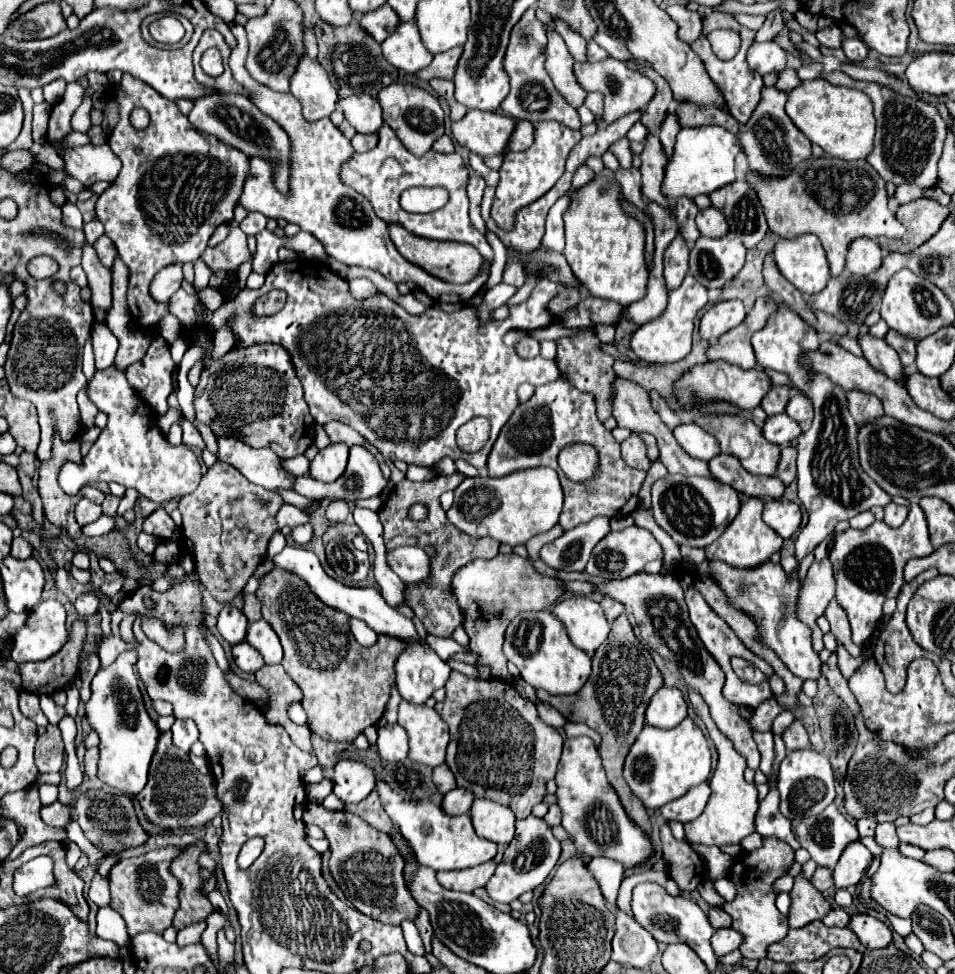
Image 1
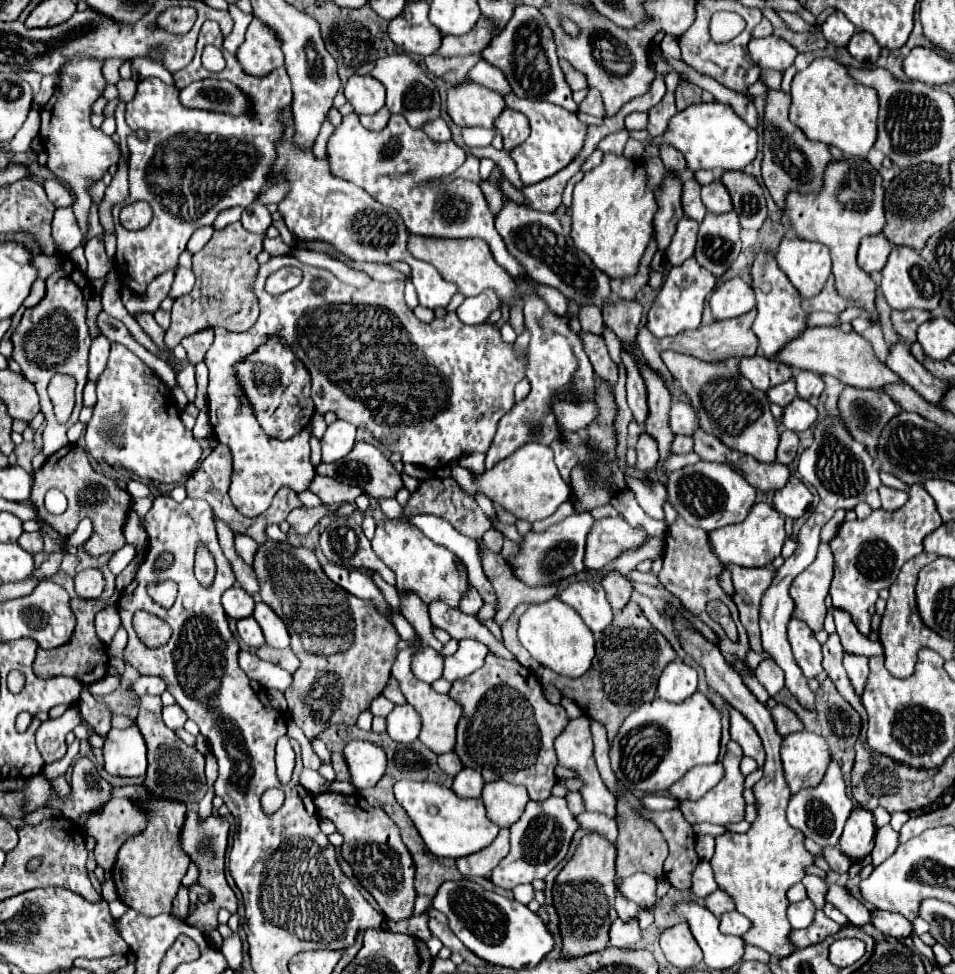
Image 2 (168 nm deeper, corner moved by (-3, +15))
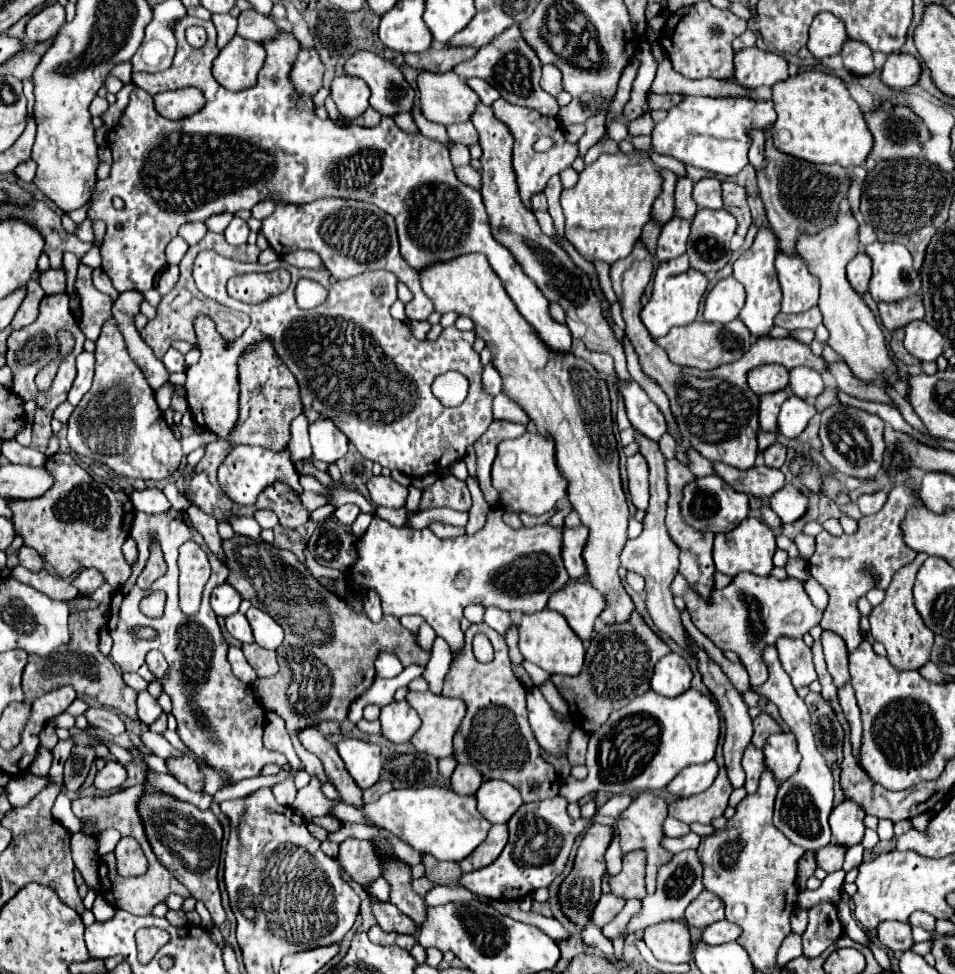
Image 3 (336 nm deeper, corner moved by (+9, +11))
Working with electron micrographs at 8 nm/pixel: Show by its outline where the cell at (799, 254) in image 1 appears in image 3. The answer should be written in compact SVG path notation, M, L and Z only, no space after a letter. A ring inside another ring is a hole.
M780 253L776 259L776 271L784 293L782 313L802 313L818 305L818 279L808 273L798 255L786 257Z

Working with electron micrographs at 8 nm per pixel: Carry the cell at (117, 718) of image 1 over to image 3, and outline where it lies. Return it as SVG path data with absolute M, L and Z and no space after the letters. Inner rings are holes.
M106 763L106 767L102 771L98 771L98 775L94 777L94 787L108 791L112 787L122 785L122 781L126 779L126 769L120 763Z

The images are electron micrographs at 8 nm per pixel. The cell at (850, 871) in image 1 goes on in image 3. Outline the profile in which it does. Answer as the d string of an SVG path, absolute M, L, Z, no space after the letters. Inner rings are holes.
M844 799L842 803L838 803L830 813L830 827L834 841L846 847L860 843L866 829L862 823L864 815L866 815L864 809L852 799Z

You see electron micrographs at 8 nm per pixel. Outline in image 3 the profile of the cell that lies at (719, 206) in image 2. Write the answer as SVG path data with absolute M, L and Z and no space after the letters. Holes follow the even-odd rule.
M714 177L700 179L694 185L694 201L698 203L698 209L722 209L722 189L720 181Z

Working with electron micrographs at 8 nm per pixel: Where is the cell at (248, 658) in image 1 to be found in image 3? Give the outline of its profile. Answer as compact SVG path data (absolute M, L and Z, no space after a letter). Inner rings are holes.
M234 613L230 617L226 617L226 629L232 637L236 637L240 643L252 643L254 637L252 637L252 629L250 629L250 623L246 619L246 615L242 613Z

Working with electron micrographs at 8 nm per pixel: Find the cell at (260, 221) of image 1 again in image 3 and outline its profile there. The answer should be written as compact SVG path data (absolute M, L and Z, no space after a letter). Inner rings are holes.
M234 217L224 231L224 237L230 245L242 245L242 243L246 243L248 233L250 233L250 229L248 229L246 221L240 219L240 217Z

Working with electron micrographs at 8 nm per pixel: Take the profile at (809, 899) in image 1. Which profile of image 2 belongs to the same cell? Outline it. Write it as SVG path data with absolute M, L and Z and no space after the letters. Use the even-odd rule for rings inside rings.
M804 899L800 903L792 903L788 907L788 919L790 919L790 925L792 929L804 929L812 923L812 917L814 917L814 903L810 899Z

